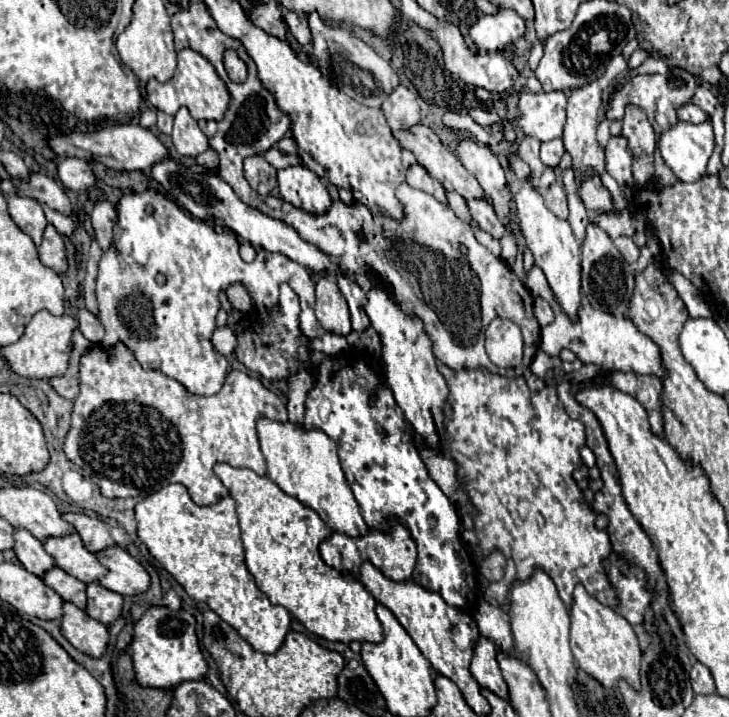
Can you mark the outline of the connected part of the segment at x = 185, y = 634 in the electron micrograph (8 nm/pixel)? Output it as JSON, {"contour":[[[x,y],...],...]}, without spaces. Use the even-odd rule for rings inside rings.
{"contour":[[[148,607],[134,625],[134,639],[128,649],[134,659],[136,679],[142,687],[174,689],[184,681],[200,681],[208,673],[208,663],[198,645],[196,619],[184,609],[172,611],[168,607]]]}

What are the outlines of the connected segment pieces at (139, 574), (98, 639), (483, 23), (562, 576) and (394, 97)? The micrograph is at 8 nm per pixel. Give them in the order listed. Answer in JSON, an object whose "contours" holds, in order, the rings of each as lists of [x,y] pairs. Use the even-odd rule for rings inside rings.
{"contours":[[[[114,545],[96,555],[98,561],[108,569],[108,575],[98,581],[102,587],[120,595],[140,595],[150,589],[148,571],[126,549]]],[[[64,603],[62,635],[82,653],[102,657],[108,649],[108,627],[92,619],[74,603]]],[[[498,7],[494,15],[482,13],[468,27],[468,37],[478,51],[500,51],[520,35],[524,35],[524,19],[504,7]]],[[[438,363],[438,369],[450,389],[444,407],[448,449],[460,465],[462,487],[478,509],[474,531],[484,553],[498,549],[506,557],[514,559],[518,567],[516,579],[528,579],[534,567],[542,567],[554,579],[566,607],[572,605],[572,591],[578,583],[582,583],[600,603],[616,607],[616,591],[608,583],[608,575],[602,567],[602,559],[610,553],[608,533],[596,529],[596,513],[588,503],[580,501],[580,489],[572,479],[572,471],[582,467],[580,447],[586,441],[584,425],[566,415],[554,387],[532,393],[524,377],[502,377],[488,369],[454,371],[444,363]]],[[[400,83],[386,97],[386,103],[382,103],[380,109],[392,131],[408,129],[408,127],[420,123],[420,107],[418,107],[416,95],[404,83]]]]}

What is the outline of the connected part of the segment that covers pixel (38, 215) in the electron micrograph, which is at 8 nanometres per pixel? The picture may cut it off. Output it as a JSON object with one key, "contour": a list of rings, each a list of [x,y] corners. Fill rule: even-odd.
{"contour":[[[12,195],[12,197],[8,197],[8,211],[10,211],[10,217],[14,219],[14,223],[26,235],[30,235],[36,245],[40,245],[44,227],[48,225],[42,205],[36,199],[30,199],[26,195]]]}

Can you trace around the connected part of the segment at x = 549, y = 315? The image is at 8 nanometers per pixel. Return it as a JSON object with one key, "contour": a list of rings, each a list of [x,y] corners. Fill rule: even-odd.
{"contour":[[[534,297],[534,315],[536,315],[540,327],[546,327],[554,321],[554,311],[552,311],[550,303],[544,301],[542,297]]]}

